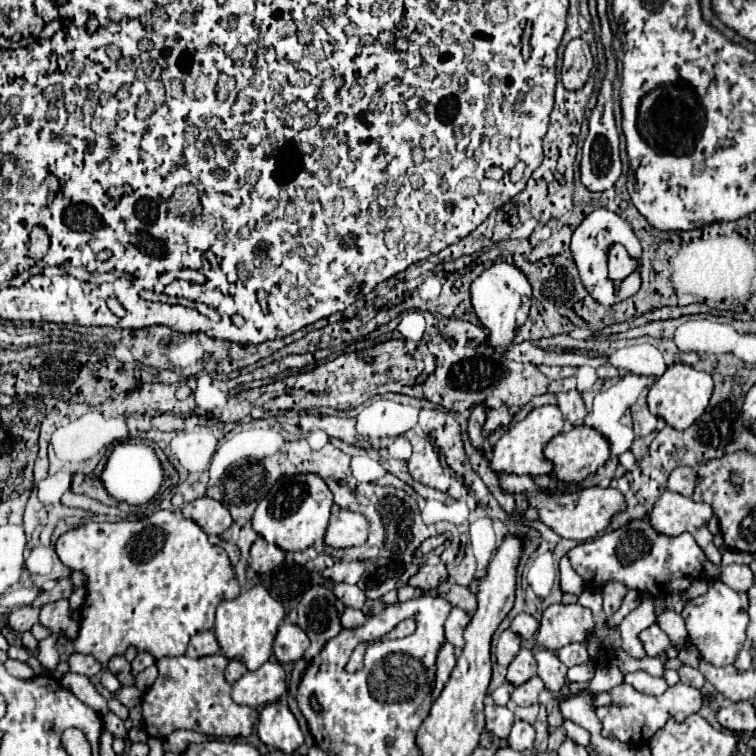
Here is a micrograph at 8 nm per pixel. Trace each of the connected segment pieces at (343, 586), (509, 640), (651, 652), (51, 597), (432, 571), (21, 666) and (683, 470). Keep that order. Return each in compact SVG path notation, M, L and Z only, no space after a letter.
M338 583L334 587L334 595L346 605L346 607L352 607L352 609L362 609L364 601L366 601L366 595L364 591L358 587L358 585L348 585L348 583Z
M506 629L500 639L498 639L498 645L496 645L496 659L498 659L498 665L504 665L508 667L512 663L512 659L516 657L516 653L520 651L520 643L522 639L512 633L510 629Z
M652 625L652 627L644 629L640 633L640 639L644 643L644 649L646 649L648 657L656 657L658 653L662 653L662 651L666 651L670 647L668 635L658 625Z
M58 579L58 581L56 581L56 585L54 585L54 589L40 593L40 595L34 599L34 603L32 603L32 605L34 605L34 607L42 607L42 605L46 605L46 603L52 603L52 601L70 599L72 591L74 591L72 579Z
M442 561L436 565L424 563L420 567L420 571L414 577L410 577L410 585L416 589L422 589L422 591L434 591L446 579L448 579L448 569Z
M8 659L4 665L6 665L8 673L12 673L18 679L30 679L30 677L34 677L34 671L32 671L32 667L28 663L22 663L22 661L16 661L16 659Z
M676 467L668 477L668 491L690 497L694 491L694 483L696 483L696 473L690 467Z

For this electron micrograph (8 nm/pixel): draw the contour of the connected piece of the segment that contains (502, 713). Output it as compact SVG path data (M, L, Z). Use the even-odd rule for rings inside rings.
M490 699L486 701L486 731L506 739L512 723L514 723L514 713L508 707L494 705Z

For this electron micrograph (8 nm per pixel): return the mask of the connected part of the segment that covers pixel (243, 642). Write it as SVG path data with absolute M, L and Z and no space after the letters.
M256 585L248 591L242 591L236 599L222 601L216 609L216 623L214 623L214 635L220 643L220 651L228 659L244 661L244 665L250 671L256 671L260 665L264 665L270 659L272 653L272 641L276 637L276 631L284 619L286 611L280 601L272 599L266 587Z

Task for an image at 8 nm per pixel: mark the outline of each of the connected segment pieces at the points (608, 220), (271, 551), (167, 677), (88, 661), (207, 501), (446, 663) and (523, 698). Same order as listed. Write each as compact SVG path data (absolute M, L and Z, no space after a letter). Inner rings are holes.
M596 209L592 211L580 225L578 229L574 231L572 235L572 243L570 243L570 249L572 249L572 255L574 255L574 261L576 261L576 267L580 271L580 277L582 277L582 283L586 287L586 291L602 305L614 305L618 301L624 301L628 297L632 297L638 289L640 289L640 275L638 271L632 273L630 279L624 279L624 281L634 281L634 283L620 283L618 287L608 279L608 261L606 261L606 253L612 245L616 243L622 243L626 247L626 251L630 253L630 257L634 259L640 259L640 253L642 253L642 247L640 247L640 241L638 237L634 235L632 231L632 225L622 219L620 215L608 211L608 209Z
M258 537L250 549L250 567L256 573L266 573L278 567L284 561L286 553L272 543L266 543L262 537Z
M222 653L200 659L192 659L188 655L158 659L158 679L142 697L146 733L162 741L176 729L190 729L210 737L248 737L258 721L258 711L232 701L232 685L224 679L226 665L228 659Z
M74 653L68 663L70 663L70 671L72 671L72 673L82 673L82 675L86 675L86 677L98 675L98 673L102 671L102 665L100 665L94 657L80 655L80 653Z
M200 497L182 507L182 515L186 519L196 521L206 535L220 535L232 525L232 517L228 509L222 507L222 503L210 499L210 497Z
M446 641L446 643L442 645L442 649L440 649L440 653L438 653L438 659L436 659L436 685L434 685L434 689L432 689L432 695L434 695L434 697L440 695L440 691L442 691L442 687L446 685L446 681L448 681L452 669L454 669L454 665L456 665L454 647Z
M532 677L530 681L526 681L524 685L520 685L520 687L514 689L514 693L510 695L510 701L514 705L528 707L528 705L532 705L532 703L538 701L538 695L540 695L542 689L544 689L544 683L540 681L540 677Z

